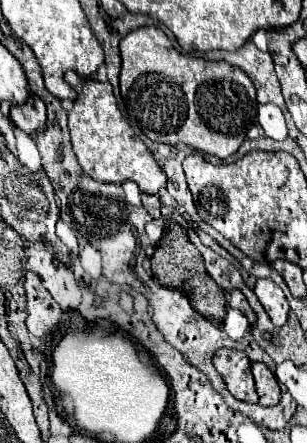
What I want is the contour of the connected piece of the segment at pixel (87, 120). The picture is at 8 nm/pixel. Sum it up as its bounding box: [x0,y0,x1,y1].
[65,72,167,194]

